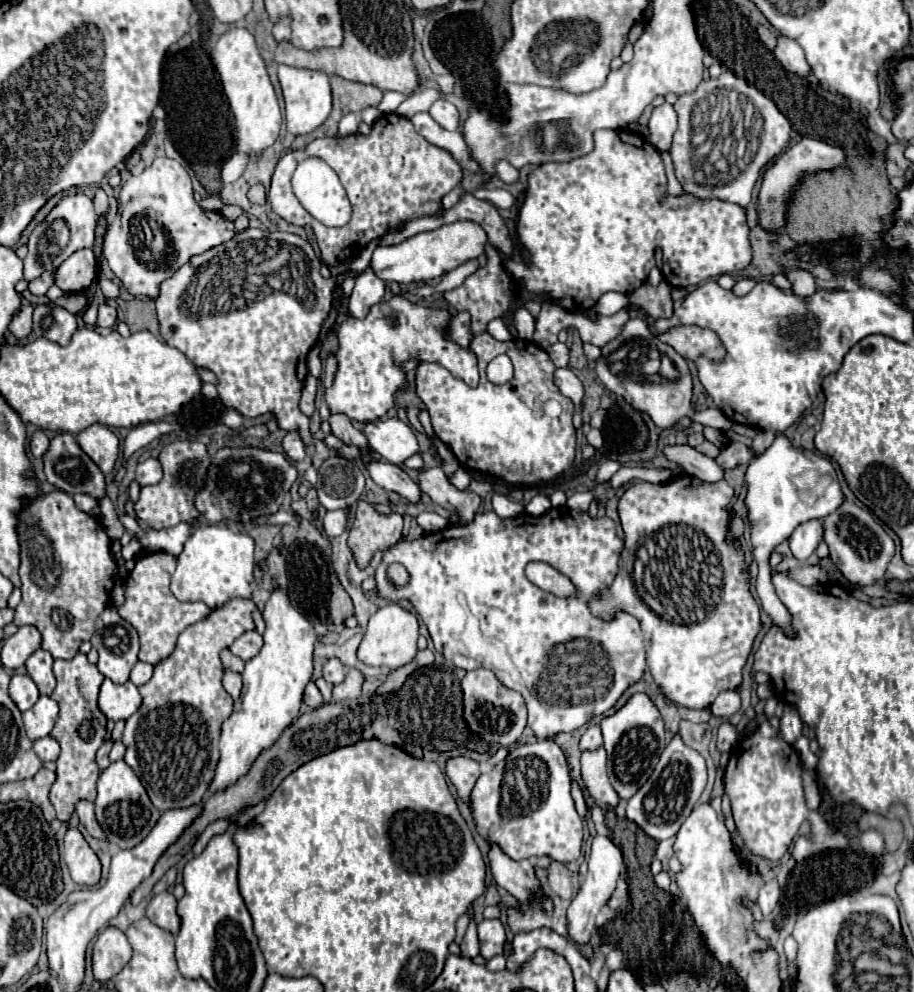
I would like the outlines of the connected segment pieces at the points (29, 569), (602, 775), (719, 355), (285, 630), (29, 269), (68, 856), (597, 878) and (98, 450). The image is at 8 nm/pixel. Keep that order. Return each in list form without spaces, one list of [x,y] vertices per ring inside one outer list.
[[[52,491],[32,499],[22,511],[18,511],[16,531],[20,539],[22,601],[16,607],[14,623],[18,627],[34,625],[42,633],[42,649],[50,651],[54,659],[72,659],[78,653],[80,643],[92,637],[96,619],[110,599],[116,575],[116,563],[110,555],[110,537],[98,521],[80,511],[74,505],[74,499],[64,491]]]
[[[604,747],[582,753],[582,781],[586,783],[588,791],[600,805],[614,807],[618,803],[620,797],[608,781]]]
[[[677,326],[670,331],[660,333],[658,339],[674,347],[682,357],[690,361],[696,361],[698,357],[706,357],[718,363],[726,355],[726,349],[720,343],[718,335],[710,329],[702,329],[698,326]]]
[[[276,589],[264,609],[264,647],[260,653],[246,663],[242,673],[242,695],[234,705],[232,715],[222,723],[220,735],[220,761],[216,775],[210,783],[210,793],[224,791],[244,777],[256,757],[272,747],[282,731],[298,717],[302,705],[302,693],[306,683],[312,679],[312,651],[318,635],[304,615],[300,615],[288,601],[286,593]]]
[[[76,193],[70,197],[62,197],[62,201],[46,215],[46,219],[36,225],[28,241],[28,255],[24,259],[24,279],[38,279],[46,271],[54,271],[64,259],[68,259],[74,251],[94,245],[94,227],[98,215],[94,213],[92,199],[84,193]]]
[[[68,827],[64,837],[64,859],[70,877],[84,887],[94,887],[100,881],[100,861],[76,827]]]
[[[596,835],[592,841],[592,853],[588,859],[588,875],[586,875],[578,895],[574,897],[572,905],[568,907],[568,935],[574,943],[578,943],[578,945],[590,943],[590,939],[594,935],[594,919],[596,919],[598,911],[604,907],[604,903],[610,899],[610,895],[616,887],[616,881],[622,876],[624,870],[621,850],[608,837]]]
[[[90,425],[88,429],[76,435],[82,451],[102,469],[102,473],[110,473],[118,459],[118,437],[106,425]]]

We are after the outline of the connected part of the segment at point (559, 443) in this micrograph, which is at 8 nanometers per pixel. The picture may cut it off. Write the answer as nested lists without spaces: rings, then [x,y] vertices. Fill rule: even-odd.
[[[488,331],[474,335],[466,349],[470,349],[478,357],[478,369],[480,369],[478,387],[466,385],[464,381],[456,379],[448,369],[432,361],[430,363],[424,361],[416,369],[416,395],[422,399],[422,403],[430,413],[434,435],[452,449],[456,459],[462,463],[460,467],[464,467],[470,473],[484,473],[504,479],[508,483],[526,483],[526,485],[548,481],[560,475],[574,461],[576,453],[576,433],[572,427],[574,403],[568,397],[564,397],[560,389],[554,385],[556,365],[552,363],[550,355],[544,349],[530,347],[528,341],[520,339],[498,341]],[[500,353],[506,353],[512,359],[514,377],[504,385],[494,385],[486,379],[484,369],[488,361],[492,361]]]

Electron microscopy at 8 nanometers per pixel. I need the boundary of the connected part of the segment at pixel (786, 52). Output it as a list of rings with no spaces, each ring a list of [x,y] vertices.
[[[778,35],[774,55],[776,55],[776,59],[782,63],[782,67],[786,71],[790,71],[790,73],[794,73],[798,77],[806,77],[810,73],[810,67],[808,67],[806,59],[804,59],[804,51],[794,39]]]

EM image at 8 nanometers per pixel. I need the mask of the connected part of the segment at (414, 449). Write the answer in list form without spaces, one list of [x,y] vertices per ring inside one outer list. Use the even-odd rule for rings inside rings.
[[[386,417],[376,423],[370,421],[364,425],[362,433],[366,435],[372,451],[394,465],[400,465],[404,459],[418,453],[418,439],[412,427],[398,417]]]

